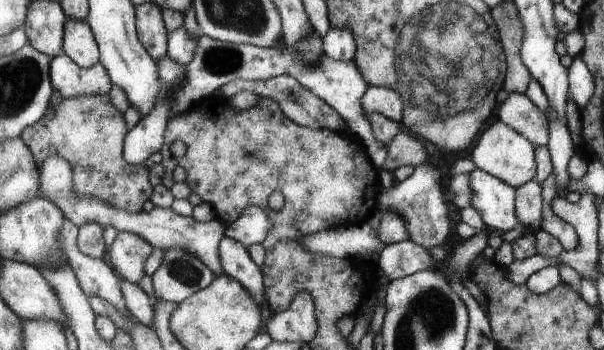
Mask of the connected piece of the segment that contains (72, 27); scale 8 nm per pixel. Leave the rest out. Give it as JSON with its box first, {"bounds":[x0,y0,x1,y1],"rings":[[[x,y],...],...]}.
{"bounds":[62,18,100,68],"rings":[[[68,18],[62,53],[83,68],[95,66],[100,61],[98,41],[86,21]]]}

